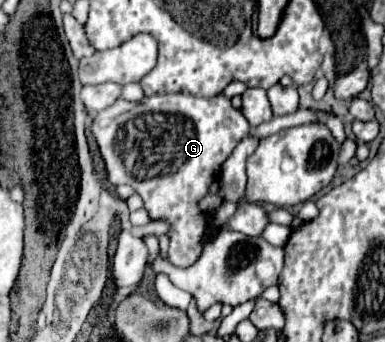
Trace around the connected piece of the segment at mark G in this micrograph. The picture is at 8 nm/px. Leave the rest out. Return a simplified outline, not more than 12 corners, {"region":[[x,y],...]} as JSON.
{"region":[[223,93],[117,99],[91,133],[111,185],[193,265],[199,201],[251,133]]}

